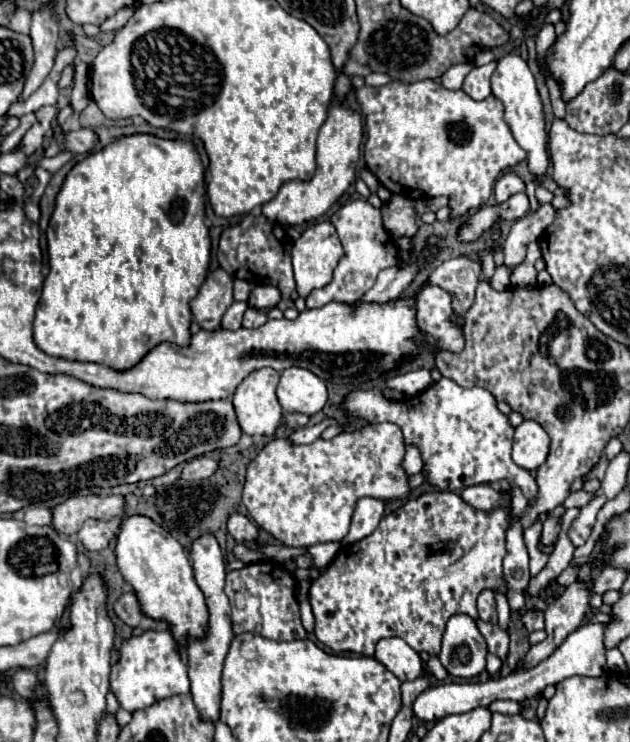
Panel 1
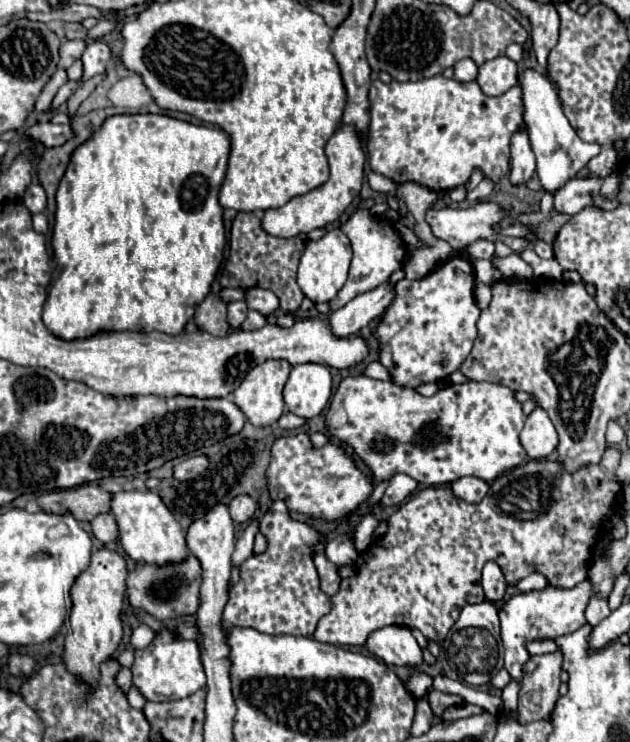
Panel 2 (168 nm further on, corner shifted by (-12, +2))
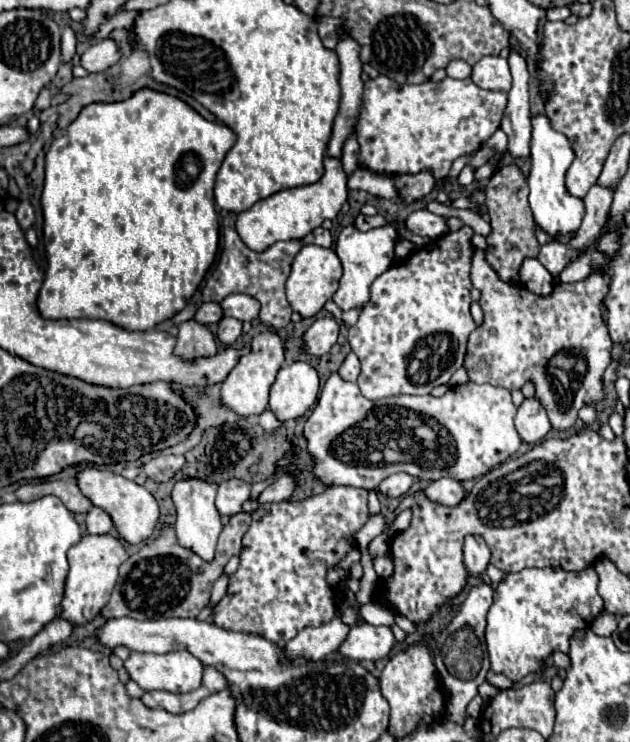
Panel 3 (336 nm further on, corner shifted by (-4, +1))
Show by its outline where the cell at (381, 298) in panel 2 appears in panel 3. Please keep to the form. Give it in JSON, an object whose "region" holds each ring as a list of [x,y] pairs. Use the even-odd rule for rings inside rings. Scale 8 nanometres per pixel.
{"region":[[[320,317],[316,319],[304,333],[304,351],[314,355],[314,357],[320,357],[324,353],[328,353],[332,349],[332,345],[336,343],[338,339],[338,327],[336,327],[336,321],[332,317]]]}

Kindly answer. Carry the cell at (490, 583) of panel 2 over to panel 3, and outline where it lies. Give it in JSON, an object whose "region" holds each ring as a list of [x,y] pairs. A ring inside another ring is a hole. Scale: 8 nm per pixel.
{"region":[[[480,535],[464,537],[464,563],[472,575],[482,575],[490,563],[490,549]]]}

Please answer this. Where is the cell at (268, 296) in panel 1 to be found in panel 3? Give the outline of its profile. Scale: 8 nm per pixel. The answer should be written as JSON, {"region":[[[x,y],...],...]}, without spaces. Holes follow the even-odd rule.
{"region":[[[242,293],[224,297],[220,301],[220,307],[224,311],[224,317],[234,317],[240,321],[252,321],[258,317],[258,311],[260,311],[260,303],[250,295],[242,295]]]}

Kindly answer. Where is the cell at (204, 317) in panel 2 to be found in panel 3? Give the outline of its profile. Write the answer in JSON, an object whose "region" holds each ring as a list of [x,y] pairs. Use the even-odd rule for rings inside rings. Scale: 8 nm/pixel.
{"region":[[[190,319],[182,323],[178,331],[180,333],[174,355],[182,357],[184,361],[192,361],[198,357],[212,357],[216,353],[216,337],[206,325],[200,325],[194,319]]]}

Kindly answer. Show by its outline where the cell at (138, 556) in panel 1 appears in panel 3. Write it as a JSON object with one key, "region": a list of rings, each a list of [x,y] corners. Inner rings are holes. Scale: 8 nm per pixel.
{"region":[[[86,467],[82,471],[78,471],[74,475],[80,491],[98,507],[102,507],[114,521],[120,537],[132,545],[136,543],[142,543],[142,541],[148,541],[150,535],[154,533],[154,527],[158,525],[158,517],[160,517],[160,511],[158,511],[158,503],[156,499],[152,497],[152,493],[148,493],[142,485],[130,481],[130,479],[124,479],[122,475],[116,475],[112,471],[102,471],[94,467]]]}

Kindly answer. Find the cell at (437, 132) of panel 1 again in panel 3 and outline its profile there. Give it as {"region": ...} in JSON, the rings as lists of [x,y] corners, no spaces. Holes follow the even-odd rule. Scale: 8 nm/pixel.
{"region":[[[386,75],[364,83],[364,103],[356,125],[360,165],[382,175],[420,173],[432,169],[436,179],[448,175],[456,157],[478,151],[500,127],[508,95],[480,89],[472,79],[398,85]]]}

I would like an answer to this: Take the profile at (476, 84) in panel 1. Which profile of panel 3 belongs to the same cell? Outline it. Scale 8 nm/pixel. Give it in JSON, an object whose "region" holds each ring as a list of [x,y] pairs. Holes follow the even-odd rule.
{"region":[[[496,55],[482,57],[472,69],[472,81],[488,91],[508,91],[512,85],[508,61]]]}

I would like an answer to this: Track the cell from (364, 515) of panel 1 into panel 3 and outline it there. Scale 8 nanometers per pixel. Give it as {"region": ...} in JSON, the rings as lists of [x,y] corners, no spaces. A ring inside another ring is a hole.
{"region":[[[396,473],[396,475],[386,477],[380,483],[378,491],[386,493],[390,497],[400,497],[400,495],[406,495],[412,485],[414,485],[414,477],[412,475],[408,475],[408,473]]]}

